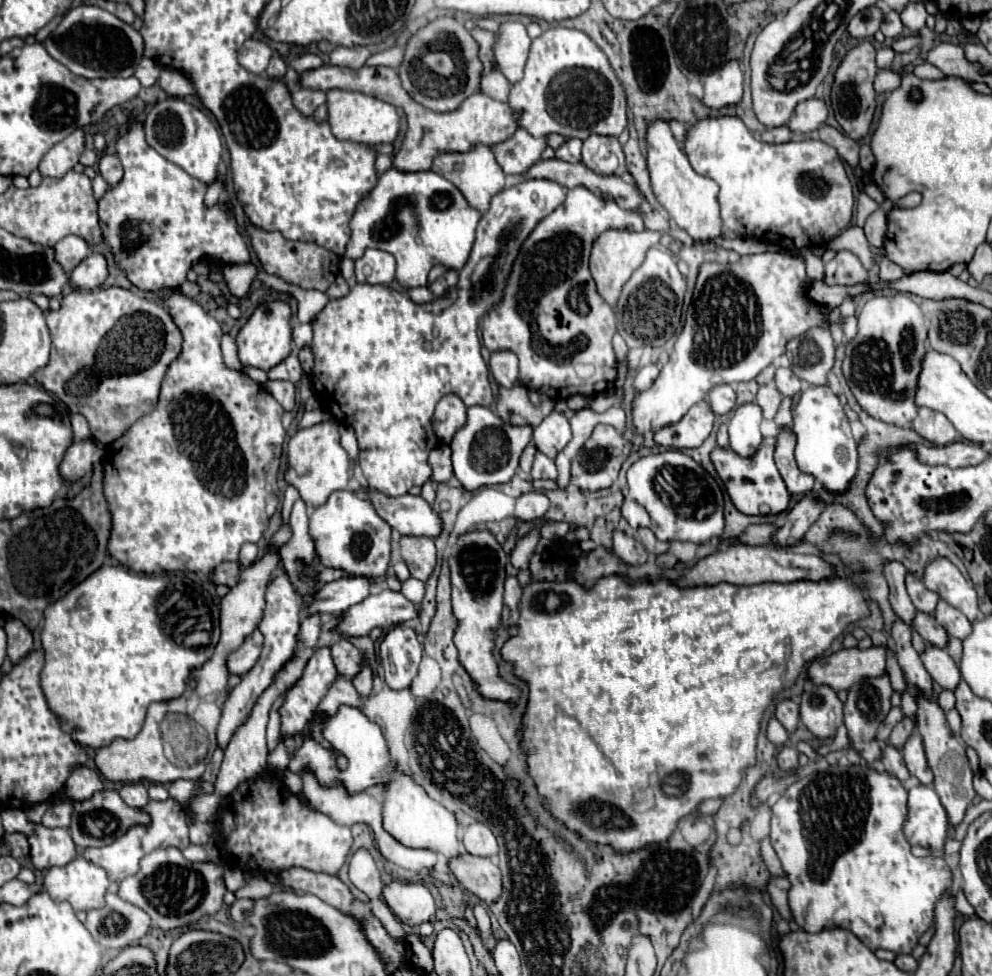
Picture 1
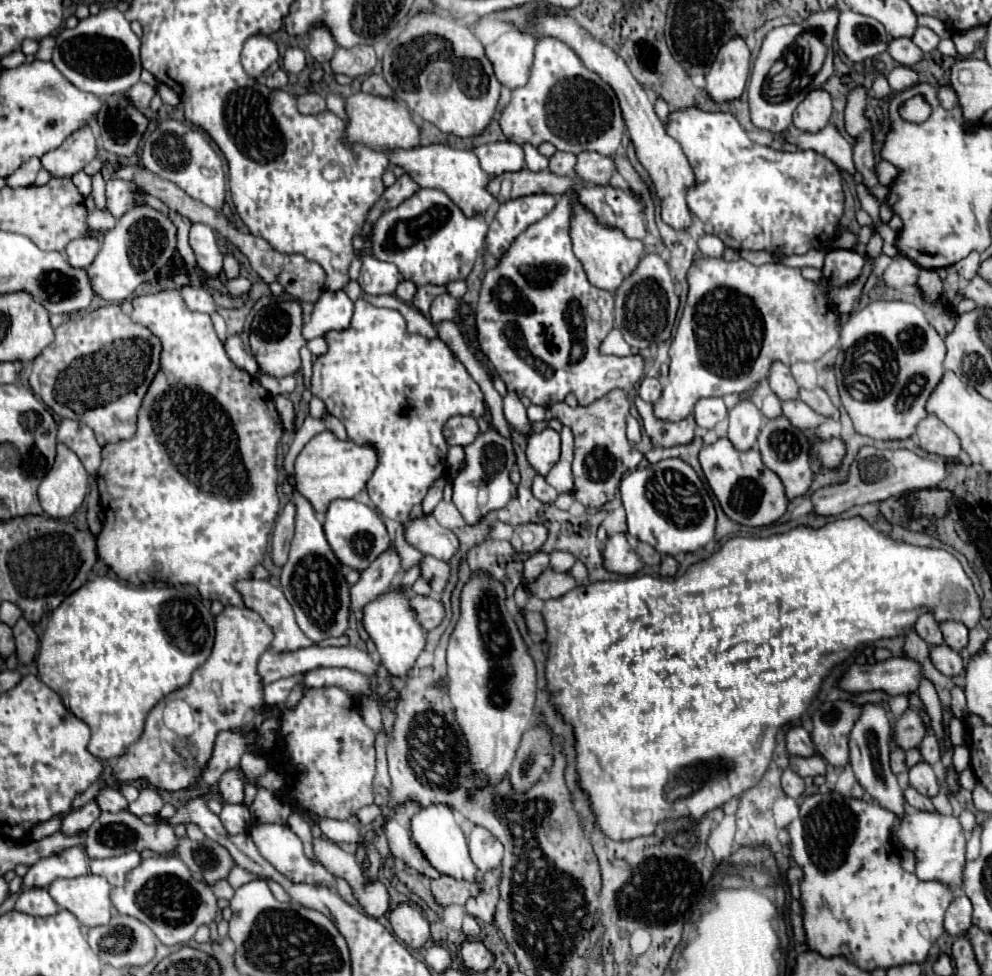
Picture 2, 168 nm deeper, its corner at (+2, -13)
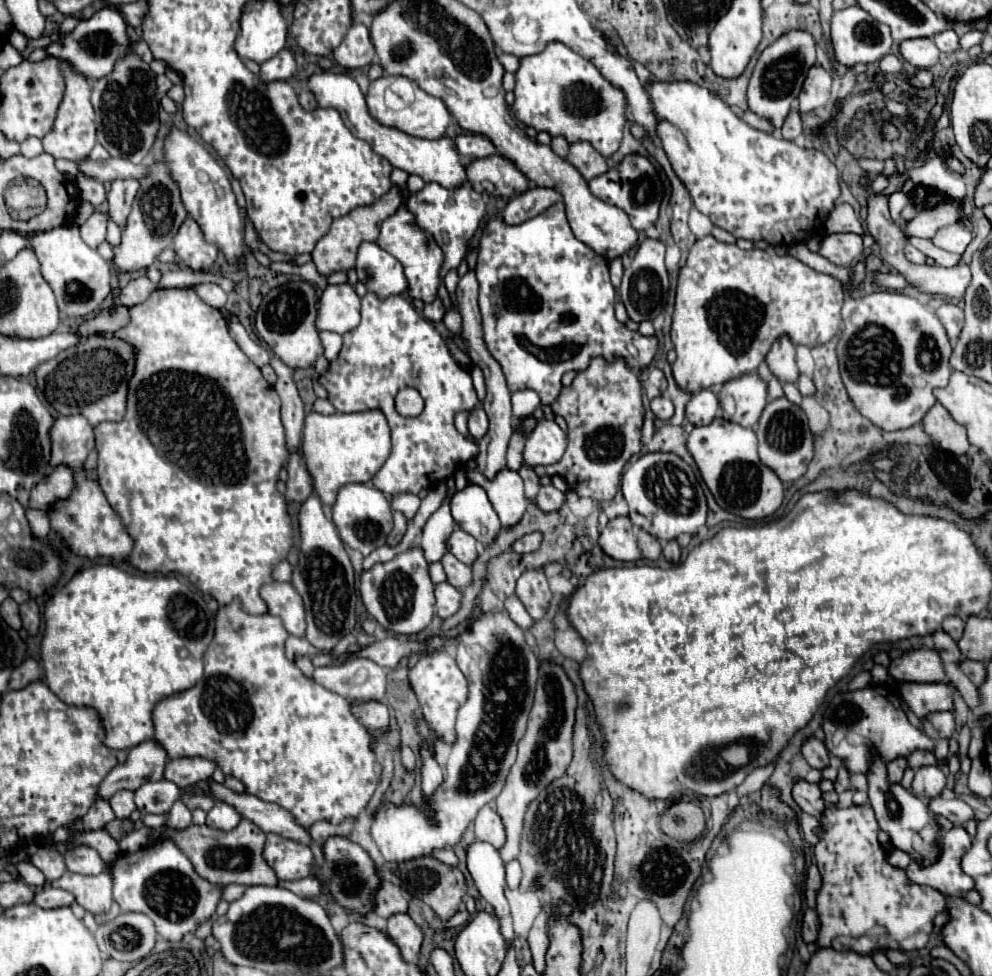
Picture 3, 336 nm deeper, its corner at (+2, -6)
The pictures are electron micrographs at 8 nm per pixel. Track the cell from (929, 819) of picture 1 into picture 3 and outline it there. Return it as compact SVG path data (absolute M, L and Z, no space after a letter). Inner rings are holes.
M952 827L938 841L940 855L932 865L912 861L906 869L912 883L930 885L948 897L964 895L974 887L974 881L962 873L960 859L970 849L970 835L964 827Z

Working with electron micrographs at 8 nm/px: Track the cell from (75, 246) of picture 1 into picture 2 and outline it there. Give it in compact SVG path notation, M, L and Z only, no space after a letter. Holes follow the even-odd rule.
M80 236L66 246L66 254L72 266L84 266L84 268L88 268L94 262L98 250L100 242L96 240L96 236Z

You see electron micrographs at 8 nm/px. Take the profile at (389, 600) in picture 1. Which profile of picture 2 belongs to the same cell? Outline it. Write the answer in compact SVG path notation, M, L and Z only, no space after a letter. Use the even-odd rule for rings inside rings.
M412 596L412 606L418 612L424 630L434 630L444 620L444 604L434 596Z

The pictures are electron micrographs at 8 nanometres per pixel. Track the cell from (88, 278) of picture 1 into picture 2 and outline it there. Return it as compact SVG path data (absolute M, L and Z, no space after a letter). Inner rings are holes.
M136 206L118 224L106 232L102 250L98 252L96 260L88 268L92 274L92 284L96 286L96 294L110 302L126 300L140 284L154 278L160 268L164 268L176 254L176 226L172 220L150 208L150 206Z

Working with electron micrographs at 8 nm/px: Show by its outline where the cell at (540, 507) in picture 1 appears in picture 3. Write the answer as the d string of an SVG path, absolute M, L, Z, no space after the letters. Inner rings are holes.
M532 531L532 533L526 533L524 537L516 539L514 545L512 545L512 549L516 553L532 553L532 551L536 551L540 547L540 541L542 541L540 531Z

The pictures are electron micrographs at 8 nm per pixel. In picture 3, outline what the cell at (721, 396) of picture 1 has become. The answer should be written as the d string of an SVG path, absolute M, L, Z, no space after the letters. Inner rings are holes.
M702 389L690 397L690 403L686 405L686 419L696 427L708 425L714 421L718 407L720 407L720 401L716 393L710 389Z

